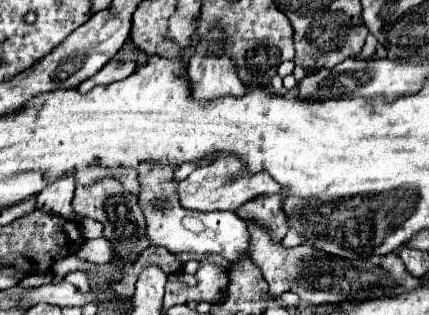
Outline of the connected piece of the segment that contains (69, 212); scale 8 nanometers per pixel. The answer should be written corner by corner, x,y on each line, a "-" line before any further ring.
75,173
59,177
53,183
47,183
47,187
37,195
37,209
75,219
73,209
71,209
71,197
75,191
75,183
77,183

